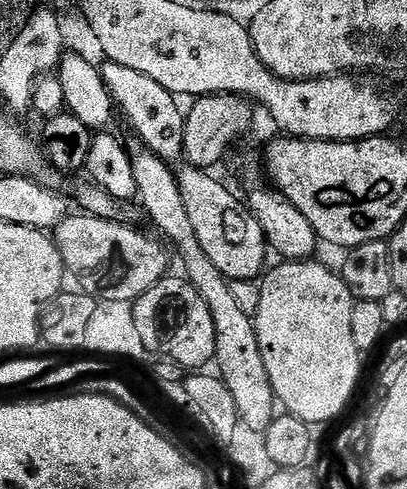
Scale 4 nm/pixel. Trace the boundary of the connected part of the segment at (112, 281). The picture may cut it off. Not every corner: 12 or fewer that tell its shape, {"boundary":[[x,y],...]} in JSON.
{"boundary":[[69,213],[64,270],[93,299],[133,304],[168,251],[124,221]]}

